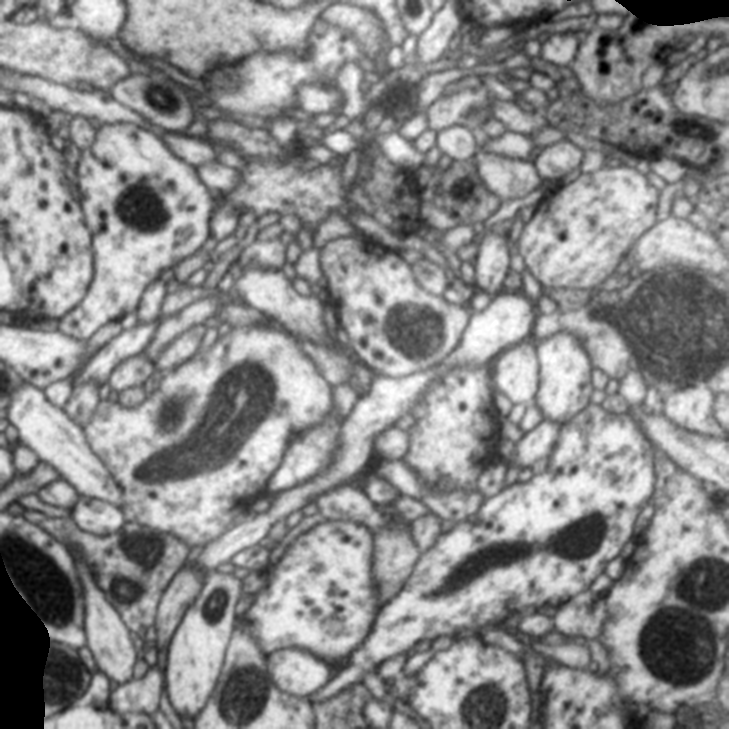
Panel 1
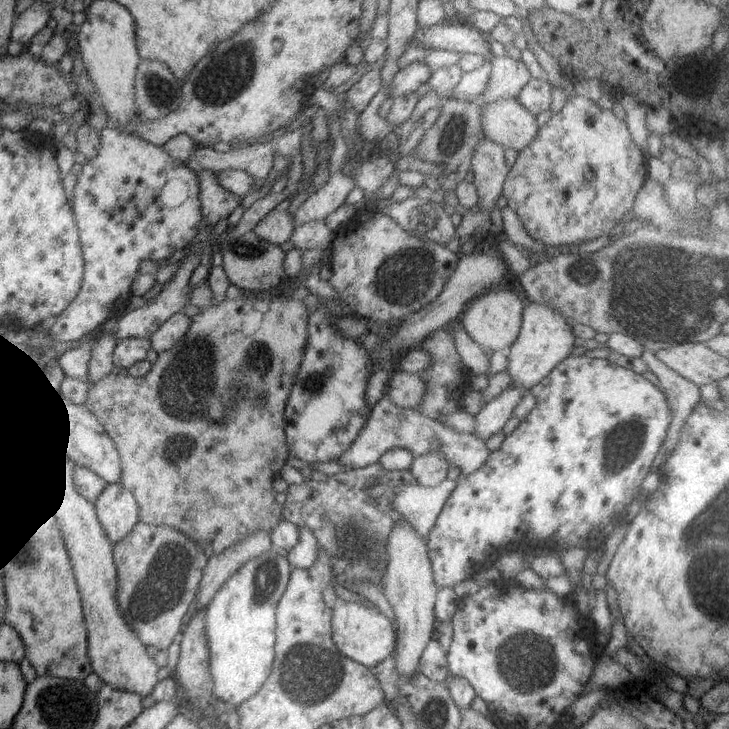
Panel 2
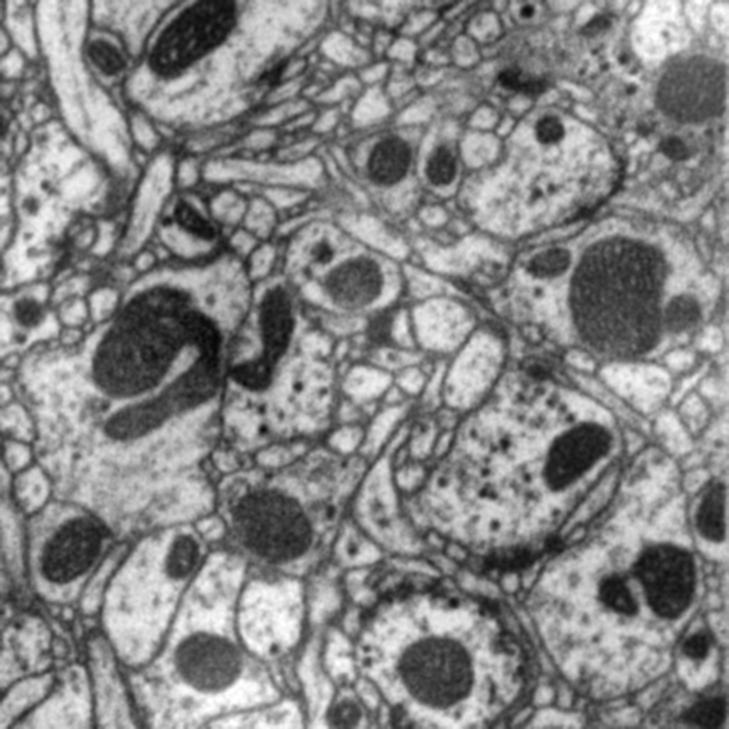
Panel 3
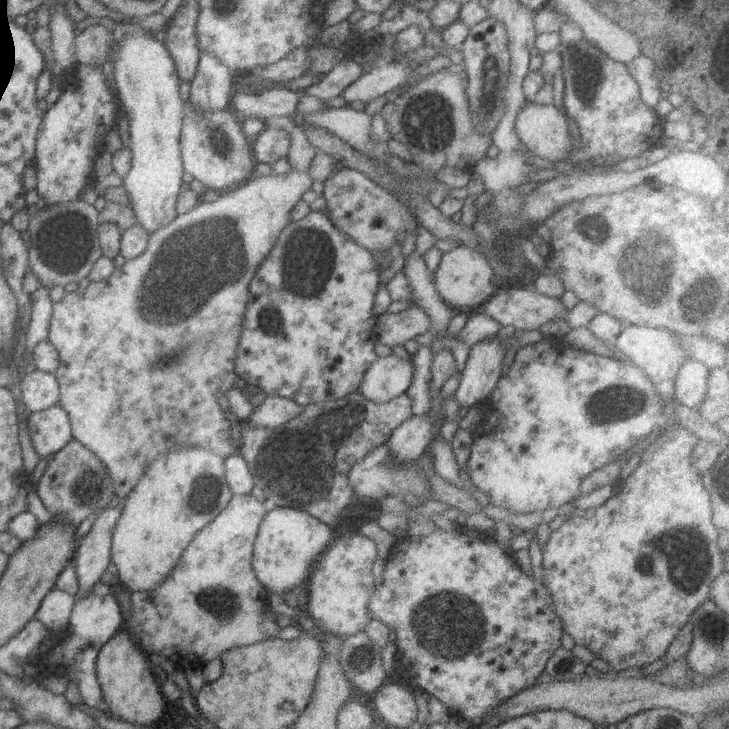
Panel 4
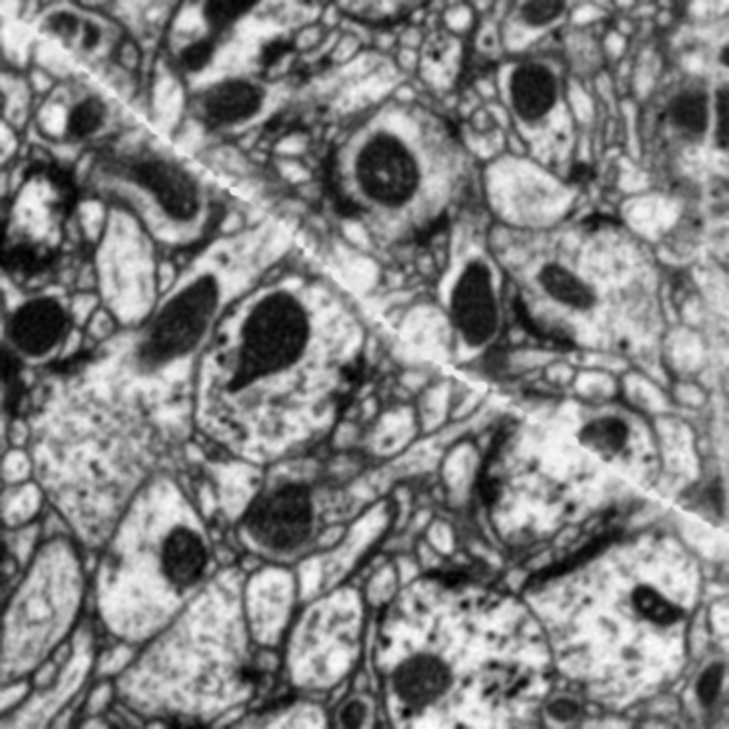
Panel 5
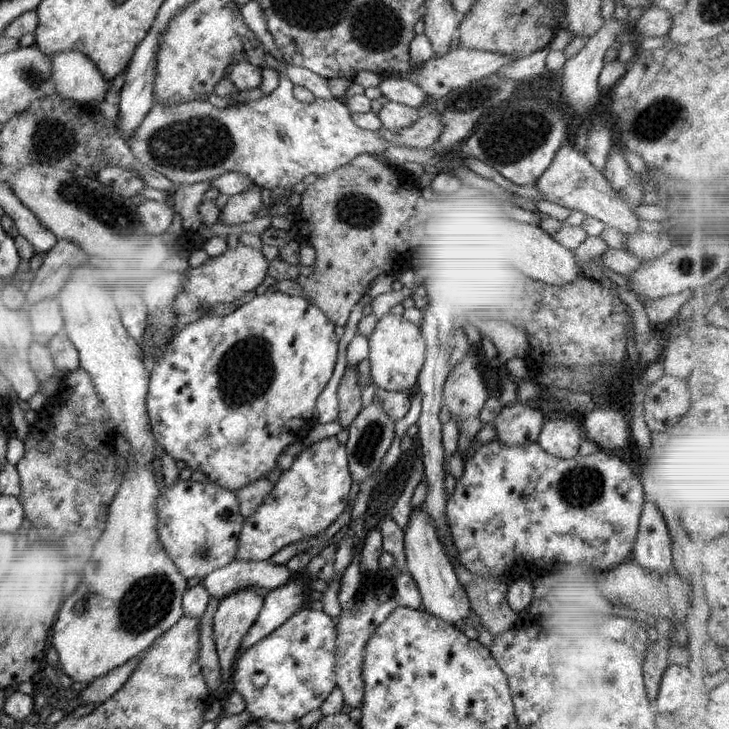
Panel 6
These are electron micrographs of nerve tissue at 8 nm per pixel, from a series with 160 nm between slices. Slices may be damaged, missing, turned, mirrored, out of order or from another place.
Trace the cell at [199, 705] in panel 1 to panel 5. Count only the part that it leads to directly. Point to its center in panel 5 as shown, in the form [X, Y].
[163, 549]

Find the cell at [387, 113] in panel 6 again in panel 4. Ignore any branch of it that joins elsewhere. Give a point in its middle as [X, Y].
[485, 49]

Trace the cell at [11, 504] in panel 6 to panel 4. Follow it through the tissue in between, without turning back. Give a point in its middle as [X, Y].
[38, 390]

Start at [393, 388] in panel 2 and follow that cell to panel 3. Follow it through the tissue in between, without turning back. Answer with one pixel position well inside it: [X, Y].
[363, 384]

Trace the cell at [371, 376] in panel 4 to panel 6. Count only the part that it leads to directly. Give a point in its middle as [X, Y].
[369, 436]

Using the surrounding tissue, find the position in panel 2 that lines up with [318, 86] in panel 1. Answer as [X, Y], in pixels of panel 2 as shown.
[299, 69]

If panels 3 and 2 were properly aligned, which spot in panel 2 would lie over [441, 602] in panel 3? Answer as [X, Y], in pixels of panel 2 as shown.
[522, 592]

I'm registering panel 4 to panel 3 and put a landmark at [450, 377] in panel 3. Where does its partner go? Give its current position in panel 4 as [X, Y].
[480, 332]

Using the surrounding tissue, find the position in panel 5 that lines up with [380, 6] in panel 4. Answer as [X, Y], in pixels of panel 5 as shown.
[338, 47]

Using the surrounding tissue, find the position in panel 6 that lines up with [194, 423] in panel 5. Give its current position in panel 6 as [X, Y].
[178, 460]

